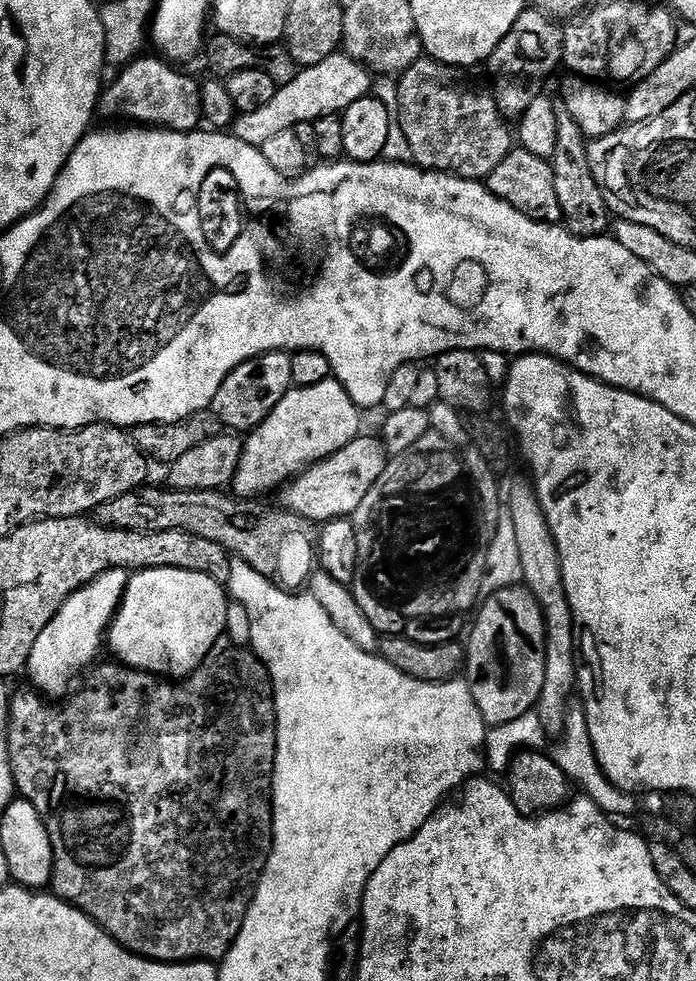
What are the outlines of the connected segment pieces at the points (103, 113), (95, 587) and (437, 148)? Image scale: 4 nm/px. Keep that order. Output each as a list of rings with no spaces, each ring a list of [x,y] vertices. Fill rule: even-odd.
[[[137,58],[132,61],[131,64],[127,65],[123,69],[124,72],[120,77],[117,78],[116,81],[113,82],[112,85],[105,87],[103,91],[100,93],[100,102],[98,105],[98,116],[99,119],[104,119],[108,121],[104,122],[131,122],[136,126],[151,126],[153,128],[163,128],[169,132],[194,132],[197,131],[201,127],[202,121],[204,120],[204,111],[202,110],[202,94],[200,93],[202,84],[198,79],[195,80],[192,76],[187,76],[184,72],[175,72],[173,65],[171,63],[165,62],[163,59],[155,58],[156,60],[144,60],[145,58]]]
[[[112,568],[97,580],[90,581],[85,588],[79,588],[61,606],[46,630],[38,634],[38,642],[34,642],[28,656],[26,676],[32,679],[33,689],[39,690],[48,698],[63,697],[69,691],[64,685],[64,660],[84,660],[91,665],[97,659],[95,656],[100,652],[100,644],[102,648],[105,643],[108,625],[112,623],[113,616],[120,609],[120,603],[124,601],[129,579],[129,573],[125,569]]]
[[[416,60],[399,77],[394,112],[398,117],[399,135],[400,132],[404,135],[404,140],[412,151],[411,159],[415,167],[430,172],[447,172],[450,176],[460,176],[464,180],[484,182],[490,174],[494,174],[494,170],[498,170],[498,166],[502,166],[502,158],[513,155],[514,132],[513,129],[512,132],[508,129],[509,121],[498,110],[491,87],[485,81],[483,84],[468,75],[472,74],[455,66],[442,64],[439,60]]]

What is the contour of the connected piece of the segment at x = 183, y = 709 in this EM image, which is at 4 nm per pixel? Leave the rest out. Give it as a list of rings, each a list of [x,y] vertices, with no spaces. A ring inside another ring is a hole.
[[[233,646],[212,648],[198,670],[179,682],[165,682],[151,672],[142,672],[119,662],[111,663],[97,663],[87,673],[89,676],[84,688],[77,687],[63,702],[45,702],[34,690],[20,692],[17,696],[15,693],[11,697],[8,721],[2,729],[2,750],[8,756],[9,785],[14,789],[15,795],[30,802],[42,826],[46,844],[58,844],[64,854],[48,858],[46,866],[64,866],[64,874],[51,880],[51,887],[61,896],[72,900],[83,912],[93,916],[119,944],[125,944],[140,956],[159,958],[164,962],[205,960],[208,956],[217,956],[224,952],[225,945],[236,933],[241,912],[244,912],[244,900],[248,900],[248,892],[252,892],[252,880],[256,880],[256,868],[260,868],[260,860],[264,860],[264,844],[268,844],[268,808],[264,808],[264,796],[268,796],[268,780],[272,769],[272,728],[268,728],[268,724],[272,724],[272,703],[276,700],[275,696],[268,700],[273,695],[268,670],[255,652]],[[80,838],[82,844],[88,842],[86,846],[90,848],[90,854],[94,854],[94,846],[100,846],[96,850],[100,854],[124,854],[122,862],[116,860],[116,864],[120,866],[112,868],[112,872],[98,874],[84,868],[80,870],[80,864],[74,862],[74,852],[70,852],[70,848],[80,844]]]

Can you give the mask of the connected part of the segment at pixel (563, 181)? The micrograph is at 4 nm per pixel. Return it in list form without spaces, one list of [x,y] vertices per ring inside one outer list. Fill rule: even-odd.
[[[566,110],[561,111],[558,118],[558,146],[552,155],[550,167],[552,167],[550,186],[558,194],[558,202],[562,206],[563,227],[567,228],[572,235],[582,238],[605,235],[610,228],[610,220],[608,224],[610,209],[590,170],[588,144],[584,132]]]

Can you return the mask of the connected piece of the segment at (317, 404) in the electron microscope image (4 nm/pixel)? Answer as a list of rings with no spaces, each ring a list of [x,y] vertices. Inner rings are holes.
[[[329,378],[318,382],[318,386],[306,386],[305,388],[291,387],[288,393],[278,402],[272,413],[263,422],[247,433],[243,441],[244,453],[240,459],[240,465],[233,478],[231,487],[235,495],[240,498],[264,498],[267,492],[283,489],[285,485],[304,473],[313,464],[318,464],[327,456],[332,456],[338,450],[346,447],[351,440],[361,435],[360,428],[361,409],[346,394],[346,390],[335,378]]]

